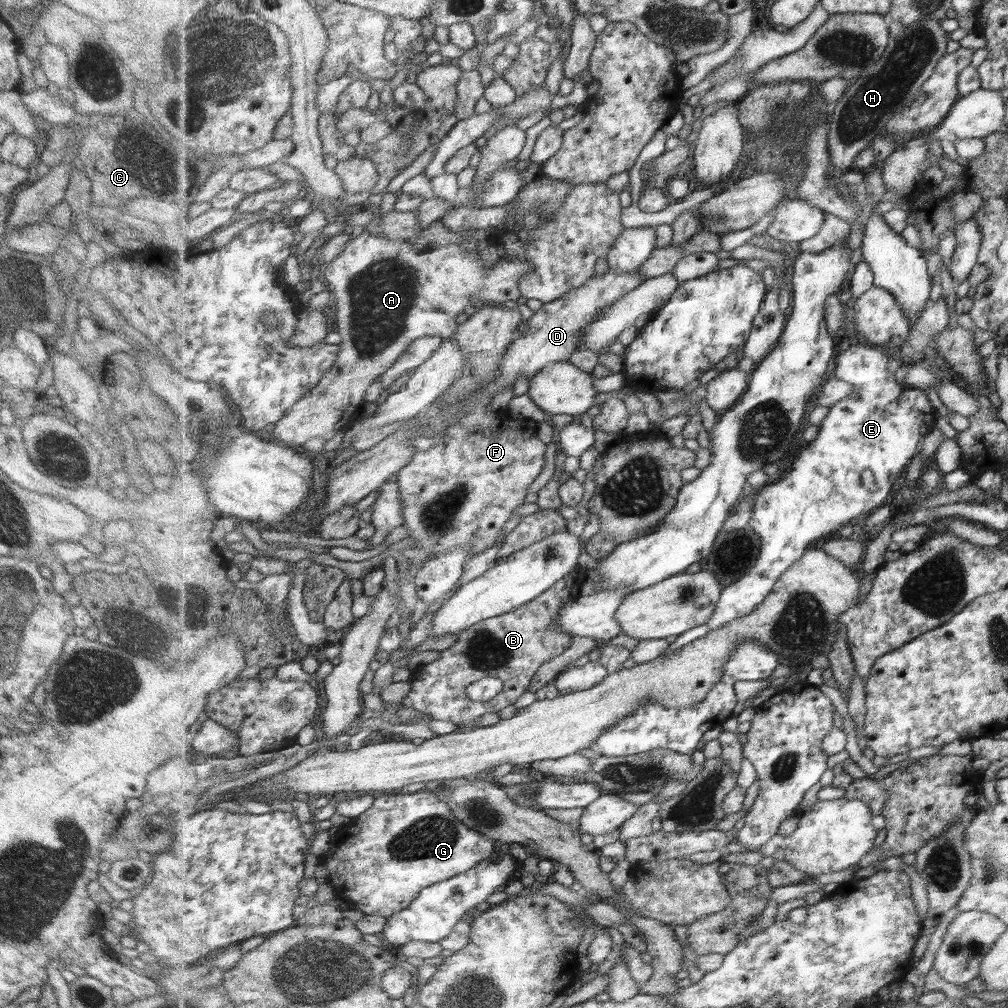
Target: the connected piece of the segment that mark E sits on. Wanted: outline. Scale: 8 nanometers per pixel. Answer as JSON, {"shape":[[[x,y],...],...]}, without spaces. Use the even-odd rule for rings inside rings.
{"shape":[[[863,341],[856,345],[851,344],[848,349],[838,352],[837,359],[834,362],[833,376],[853,384],[855,392],[829,409],[823,422],[818,425],[817,436],[806,448],[802,448],[795,455],[792,469],[789,472],[782,472],[777,482],[766,484],[754,496],[754,511],[749,526],[761,538],[759,558],[757,558],[755,566],[739,582],[729,584],[727,588],[721,590],[721,598],[715,606],[713,618],[707,624],[693,628],[681,637],[675,638],[676,641],[670,644],[665,658],[677,654],[679,650],[683,650],[687,644],[691,644],[695,640],[700,640],[715,630],[725,628],[733,620],[745,618],[751,612],[755,612],[765,602],[767,596],[774,592],[778,580],[806,554],[809,542],[815,542],[823,536],[829,536],[831,532],[835,532],[843,526],[856,524],[861,518],[868,516],[872,511],[885,504],[885,500],[889,498],[893,484],[897,482],[899,474],[903,472],[905,466],[909,465],[909,460],[921,450],[921,440],[925,434],[936,428],[937,412],[927,397],[927,390],[935,389],[934,384],[925,389],[905,390],[903,388],[901,390],[899,388],[901,384],[895,384],[895,380],[893,380],[891,386],[887,386],[887,370],[883,368],[883,364],[887,364],[890,353],[886,347],[870,345]],[[865,470],[871,470],[874,474],[875,483],[878,486],[876,491],[869,491],[861,484]]]}

